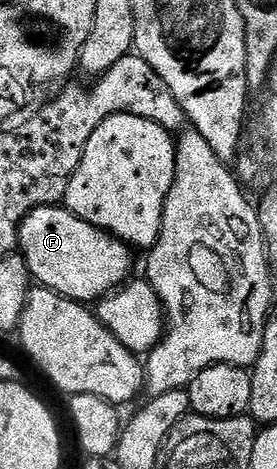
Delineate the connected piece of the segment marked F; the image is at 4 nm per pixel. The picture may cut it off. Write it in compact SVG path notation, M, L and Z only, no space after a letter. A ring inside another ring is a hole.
M51 206L48 208L34 208L25 218L18 231L20 241L20 254L28 262L31 277L41 287L50 288L70 300L79 302L97 302L104 296L122 287L131 279L130 267L134 260L130 246L117 236L84 222L76 214L72 214L64 206Z

